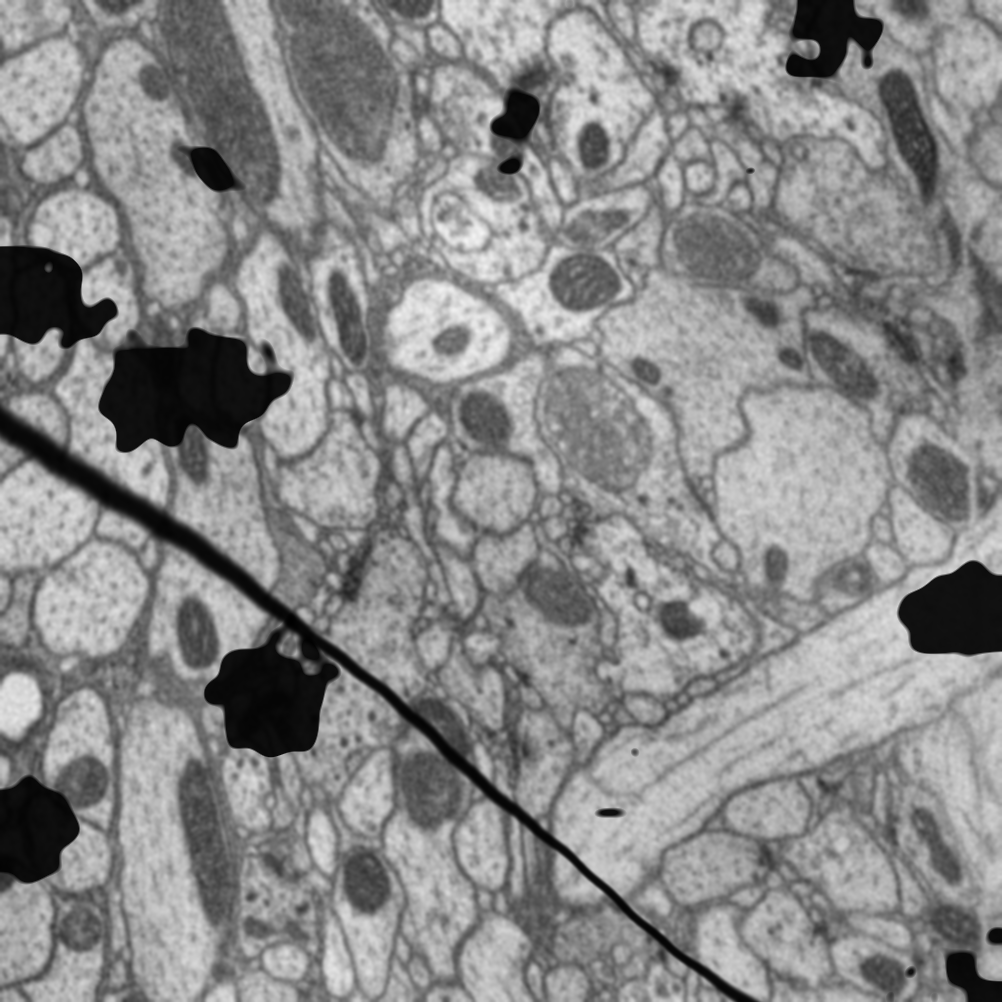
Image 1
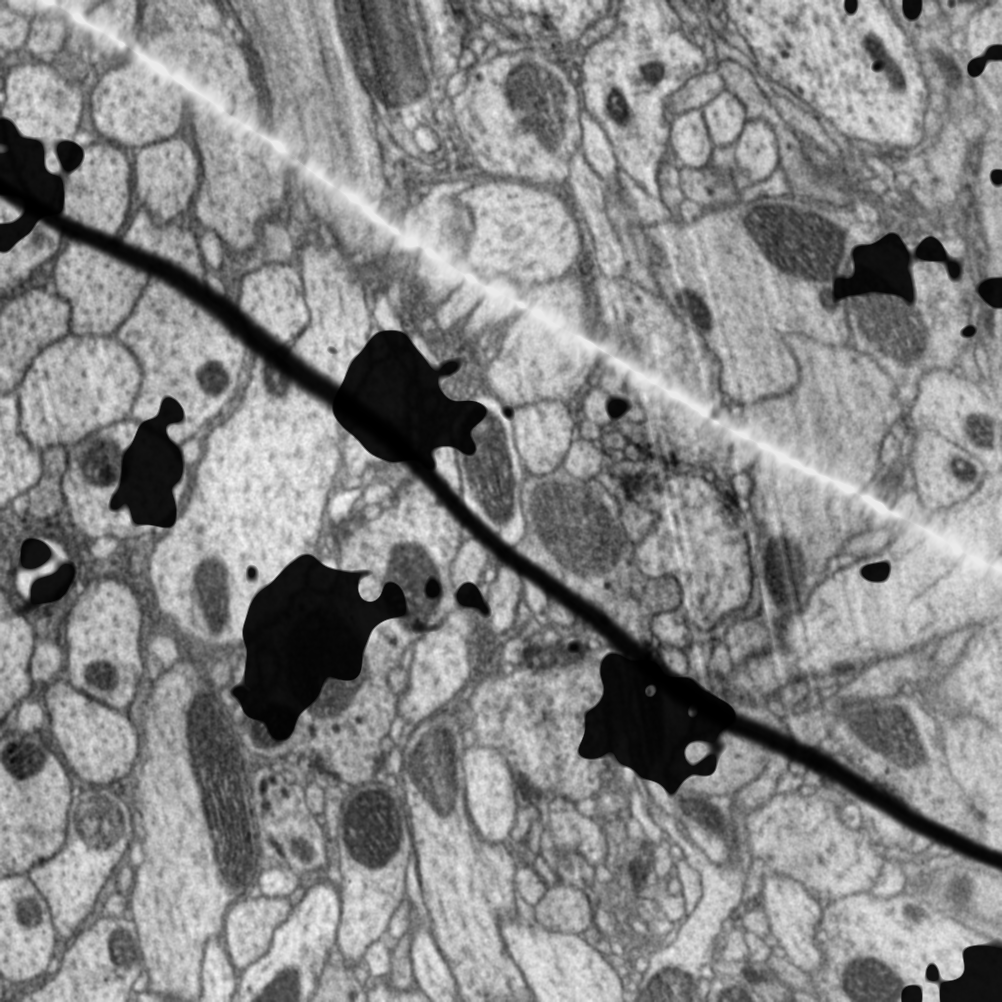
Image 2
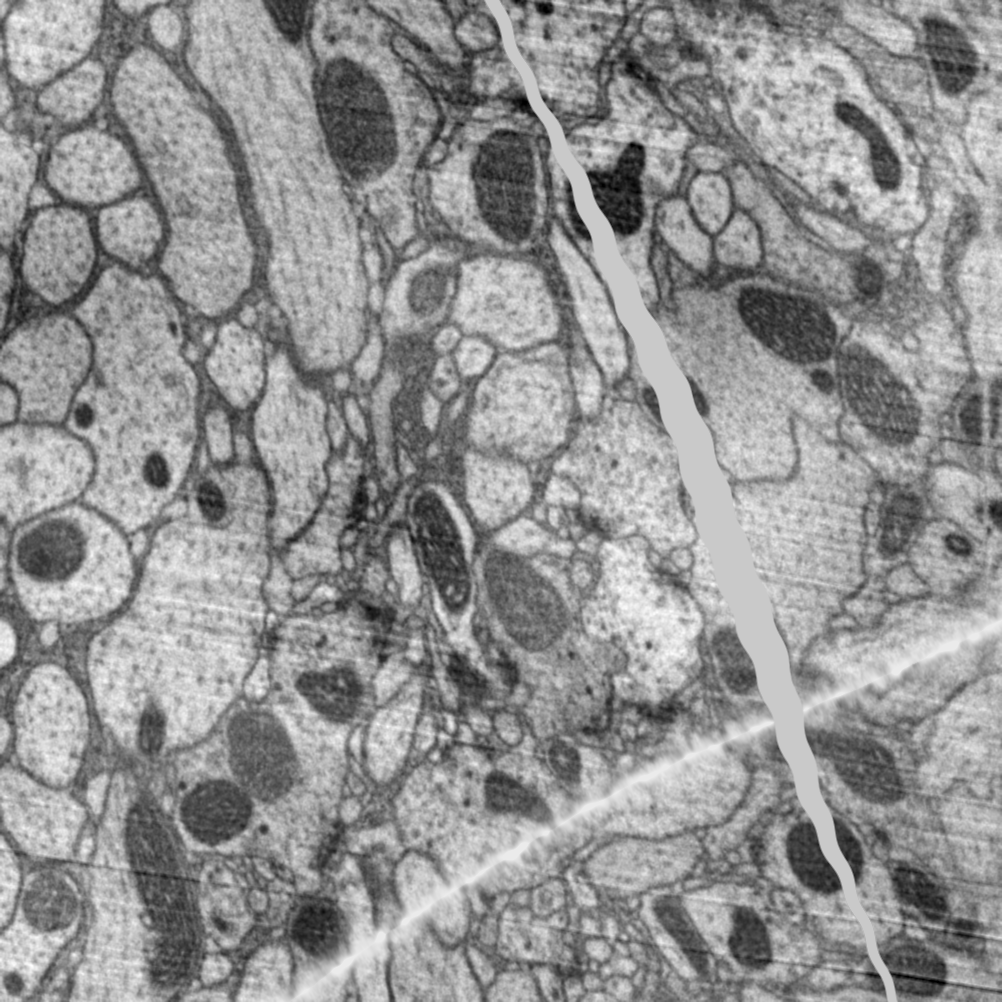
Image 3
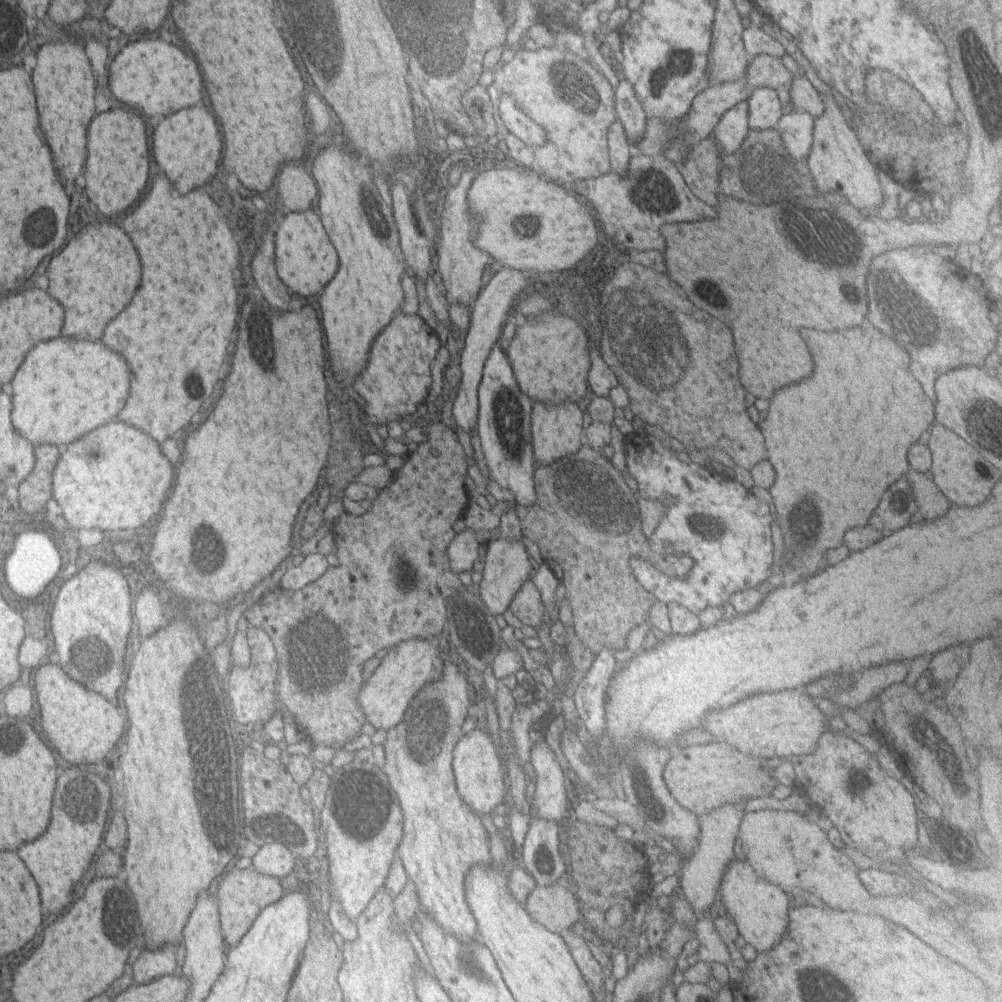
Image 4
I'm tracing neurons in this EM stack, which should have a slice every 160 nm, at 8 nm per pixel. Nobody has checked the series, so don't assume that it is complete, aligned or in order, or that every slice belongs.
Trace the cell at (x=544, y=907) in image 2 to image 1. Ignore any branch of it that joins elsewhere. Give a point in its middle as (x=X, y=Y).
(x=567, y=987)

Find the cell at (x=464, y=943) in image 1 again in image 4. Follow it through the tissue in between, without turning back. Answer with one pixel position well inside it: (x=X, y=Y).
(x=537, y=965)

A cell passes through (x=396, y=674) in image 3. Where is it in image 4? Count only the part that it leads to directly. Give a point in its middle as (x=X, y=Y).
(x=464, y=552)

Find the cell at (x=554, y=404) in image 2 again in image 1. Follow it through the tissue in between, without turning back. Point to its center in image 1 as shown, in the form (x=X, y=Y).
(x=498, y=562)

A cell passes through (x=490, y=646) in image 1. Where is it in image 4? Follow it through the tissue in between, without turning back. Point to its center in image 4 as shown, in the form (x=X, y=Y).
(x=507, y=567)

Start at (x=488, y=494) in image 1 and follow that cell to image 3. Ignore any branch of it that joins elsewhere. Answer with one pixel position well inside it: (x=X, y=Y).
(x=523, y=407)

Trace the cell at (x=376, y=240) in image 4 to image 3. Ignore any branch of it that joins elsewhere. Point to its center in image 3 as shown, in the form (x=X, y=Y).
(x=289, y=429)

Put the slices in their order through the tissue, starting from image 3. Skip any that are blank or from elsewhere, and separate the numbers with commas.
3, 2, 4, 1

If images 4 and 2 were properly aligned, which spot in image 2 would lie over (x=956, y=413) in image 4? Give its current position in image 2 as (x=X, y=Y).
(x=934, y=409)

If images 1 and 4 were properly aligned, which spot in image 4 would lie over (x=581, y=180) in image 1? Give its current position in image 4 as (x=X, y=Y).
(x=653, y=92)

